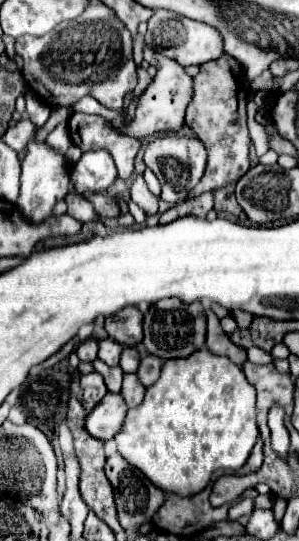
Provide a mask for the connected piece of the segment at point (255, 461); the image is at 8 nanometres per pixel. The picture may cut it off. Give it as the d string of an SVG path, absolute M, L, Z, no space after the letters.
M257 441L253 451L251 451L251 455L249 455L249 459L247 459L247 463L237 471L237 475L245 475L245 473L257 471L263 463L263 458L263 443Z

